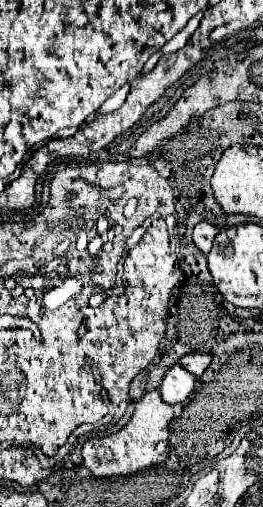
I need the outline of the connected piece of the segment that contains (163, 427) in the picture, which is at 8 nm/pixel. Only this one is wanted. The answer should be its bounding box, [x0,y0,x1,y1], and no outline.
[83,390,173,478]

